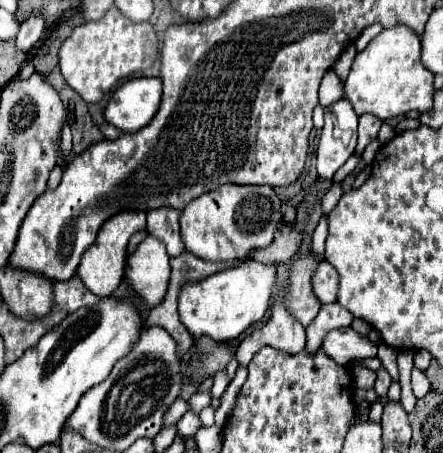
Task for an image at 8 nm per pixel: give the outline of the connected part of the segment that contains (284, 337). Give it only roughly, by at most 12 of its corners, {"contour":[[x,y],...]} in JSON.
{"contour":[[275,294],[265,326],[239,344],[245,368],[263,346],[297,354],[305,348],[305,328]]}

